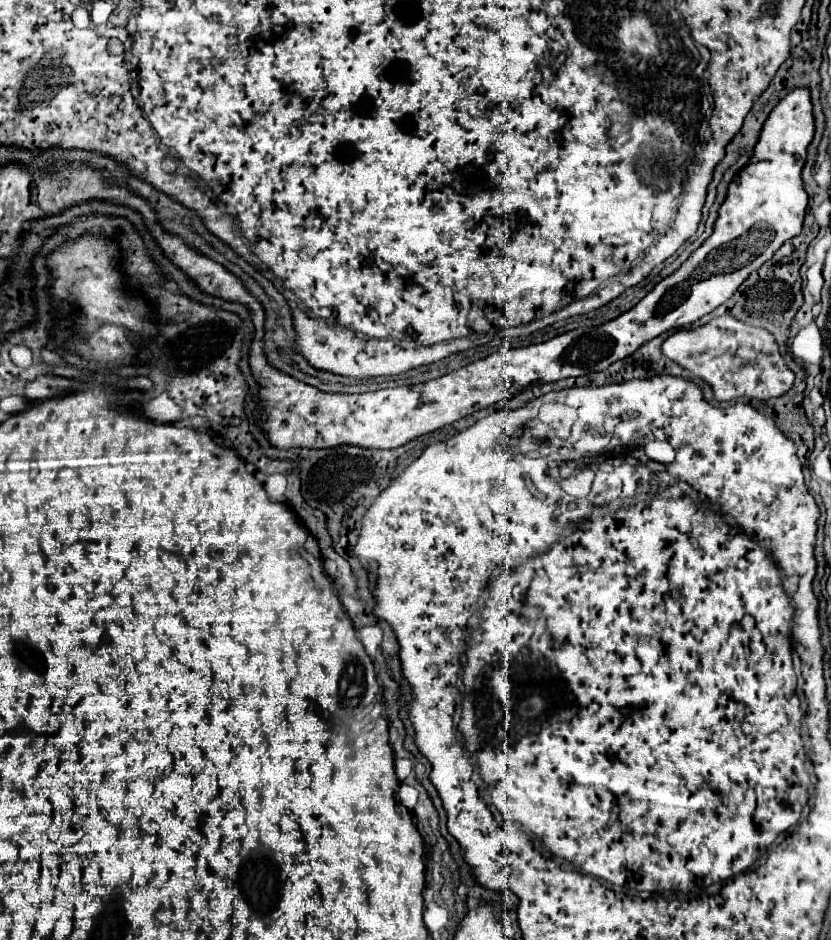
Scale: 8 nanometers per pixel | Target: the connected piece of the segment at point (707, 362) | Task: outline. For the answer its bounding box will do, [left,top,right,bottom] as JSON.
[663,316,795,400]

